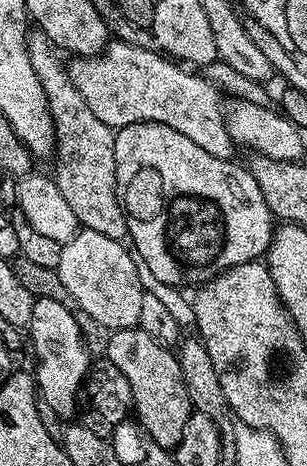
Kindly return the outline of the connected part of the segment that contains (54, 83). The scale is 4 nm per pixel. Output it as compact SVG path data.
M39 30L30 31L25 45L53 119L53 143L57 156L57 165L51 171L53 180L63 198L67 198L82 229L90 228L99 234L107 234L107 238L124 241L129 234L129 219L125 216L117 186L114 129L99 122L91 106L83 102L83 94L75 90L75 82L71 82L63 60L61 64L62 57L51 47L47 34Z

